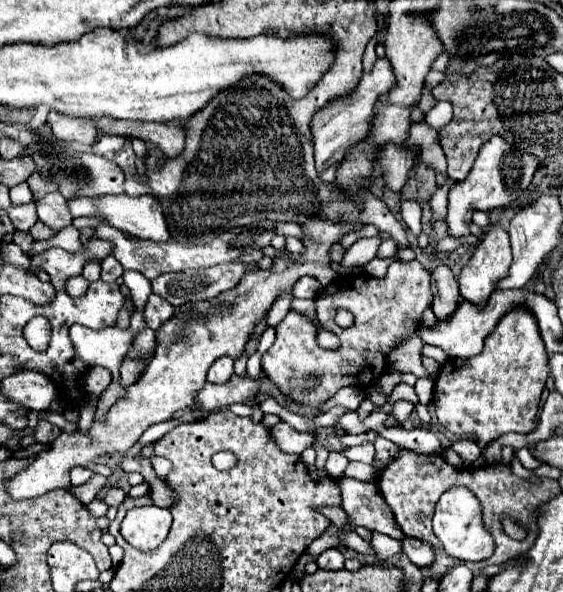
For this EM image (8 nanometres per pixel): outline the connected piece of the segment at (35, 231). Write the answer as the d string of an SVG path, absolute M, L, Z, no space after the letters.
M37 221L33 227L31 227L31 231L29 231L29 233L33 235L33 239L35 239L35 241L39 241L39 239L49 239L55 231L53 231L53 229L49 229L45 223Z

